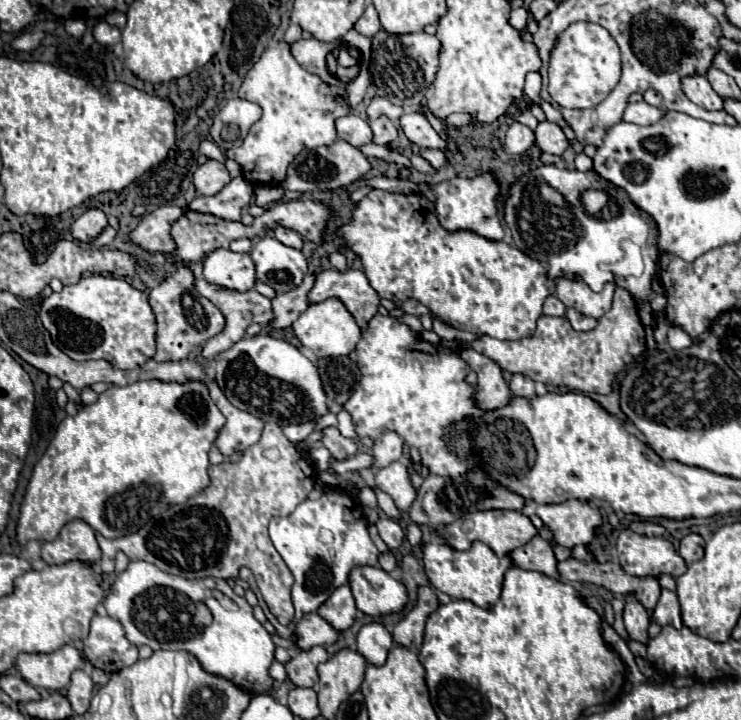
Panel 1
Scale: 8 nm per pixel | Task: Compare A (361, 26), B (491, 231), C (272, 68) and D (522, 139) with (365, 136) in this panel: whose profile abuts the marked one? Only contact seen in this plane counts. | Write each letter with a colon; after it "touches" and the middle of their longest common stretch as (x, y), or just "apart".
A: apart
B: apart
C: touches (338, 119)
D: apart

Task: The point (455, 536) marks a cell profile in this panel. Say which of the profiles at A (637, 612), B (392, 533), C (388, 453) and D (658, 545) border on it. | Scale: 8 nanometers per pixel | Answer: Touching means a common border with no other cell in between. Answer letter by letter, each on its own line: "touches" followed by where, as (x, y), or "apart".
A: apart
B: apart
C: apart
D: apart

